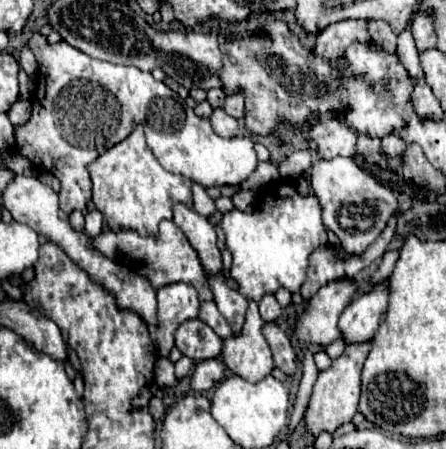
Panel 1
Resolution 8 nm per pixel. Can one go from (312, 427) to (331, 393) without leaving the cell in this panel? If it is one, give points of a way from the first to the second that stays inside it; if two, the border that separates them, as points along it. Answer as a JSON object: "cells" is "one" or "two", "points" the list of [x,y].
{"cells":"one","points":[[324,411]]}

